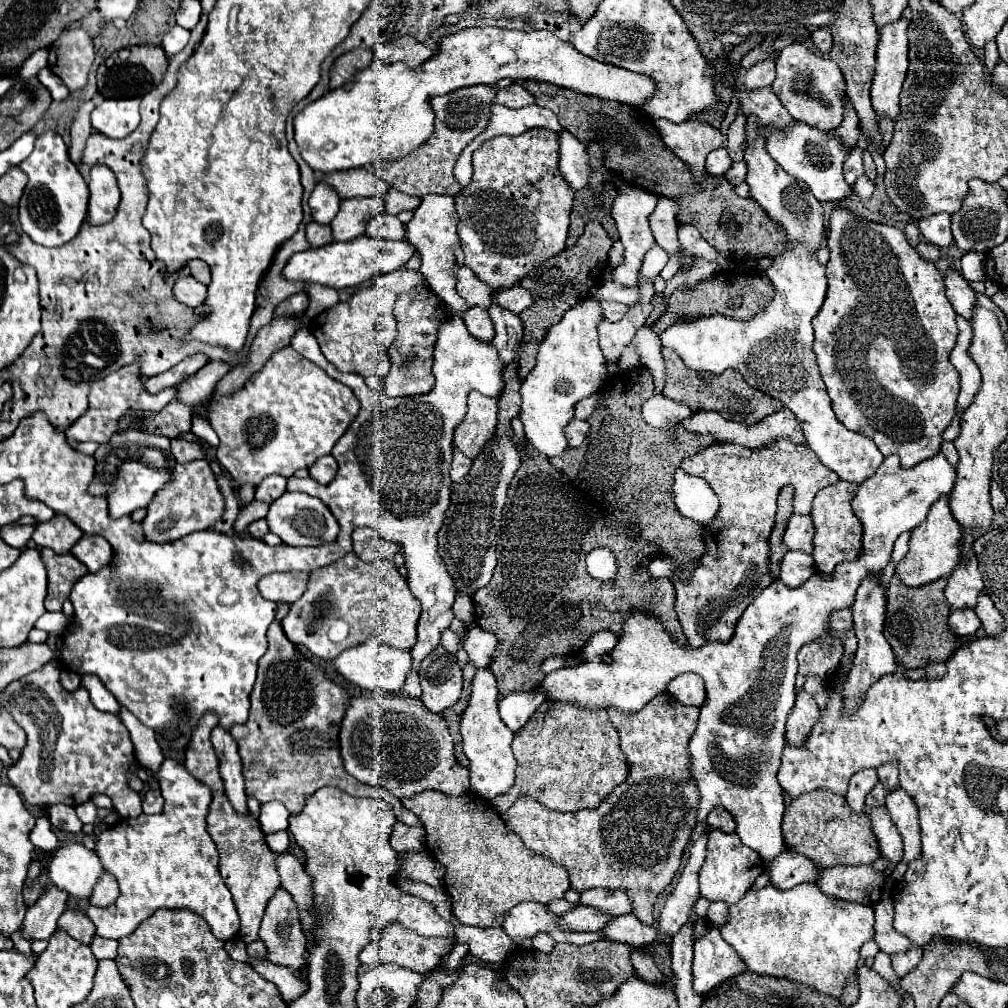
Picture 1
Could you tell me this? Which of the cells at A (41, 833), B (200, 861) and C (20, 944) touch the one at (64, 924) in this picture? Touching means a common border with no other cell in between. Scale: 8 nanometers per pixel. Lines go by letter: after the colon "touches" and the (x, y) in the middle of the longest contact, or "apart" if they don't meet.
A: apart
B: touches (91, 921)
C: apart

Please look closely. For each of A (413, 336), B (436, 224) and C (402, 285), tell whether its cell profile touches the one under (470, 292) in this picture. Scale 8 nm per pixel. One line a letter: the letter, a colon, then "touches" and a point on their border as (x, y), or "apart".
A: apart
B: touches (456, 288)
C: apart

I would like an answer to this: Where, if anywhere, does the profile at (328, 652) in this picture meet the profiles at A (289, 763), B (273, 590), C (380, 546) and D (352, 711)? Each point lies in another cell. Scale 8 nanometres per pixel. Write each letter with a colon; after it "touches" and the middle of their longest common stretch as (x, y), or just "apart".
A: touches (283, 630)
B: touches (303, 592)
C: touches (369, 561)
D: apart

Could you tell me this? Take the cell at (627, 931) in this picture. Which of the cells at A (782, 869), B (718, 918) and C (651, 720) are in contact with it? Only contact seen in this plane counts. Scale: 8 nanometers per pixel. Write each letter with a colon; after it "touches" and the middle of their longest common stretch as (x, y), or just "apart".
A: apart
B: apart
C: touches (642, 922)

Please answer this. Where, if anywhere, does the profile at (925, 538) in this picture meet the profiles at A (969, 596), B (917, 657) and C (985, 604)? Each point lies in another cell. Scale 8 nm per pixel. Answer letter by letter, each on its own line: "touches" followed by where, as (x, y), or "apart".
A: touches (954, 568)
B: touches (920, 585)
C: apart

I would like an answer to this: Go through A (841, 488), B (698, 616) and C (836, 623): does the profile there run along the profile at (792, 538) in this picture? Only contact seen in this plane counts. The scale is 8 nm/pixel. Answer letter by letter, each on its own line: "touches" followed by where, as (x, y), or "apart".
A: touches (813, 533)
B: touches (801, 514)
C: apart

